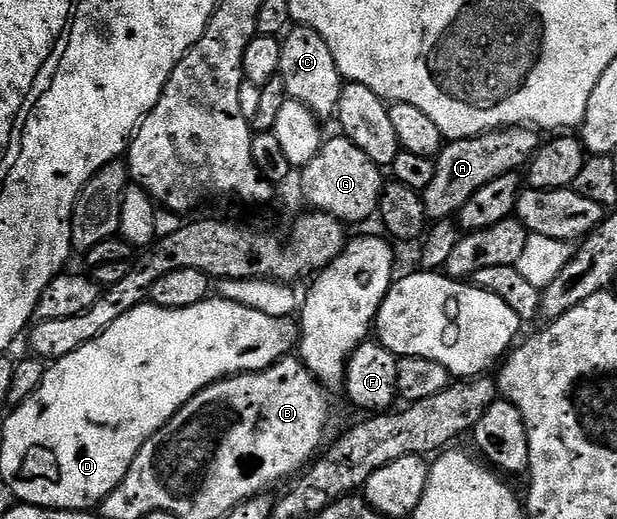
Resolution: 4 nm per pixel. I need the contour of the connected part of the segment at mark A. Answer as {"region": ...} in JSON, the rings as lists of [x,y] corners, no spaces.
{"region":[[[529,126],[503,127],[500,131],[488,131],[471,139],[447,142],[437,157],[436,177],[432,177],[432,185],[421,192],[427,220],[446,221],[457,216],[464,201],[468,201],[476,189],[501,175],[521,172],[533,159],[539,146],[539,132]]]}

